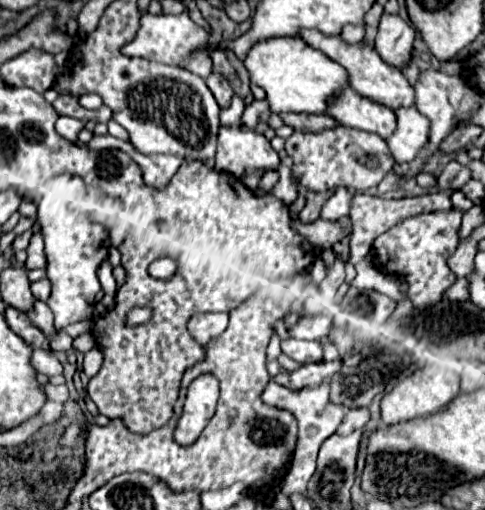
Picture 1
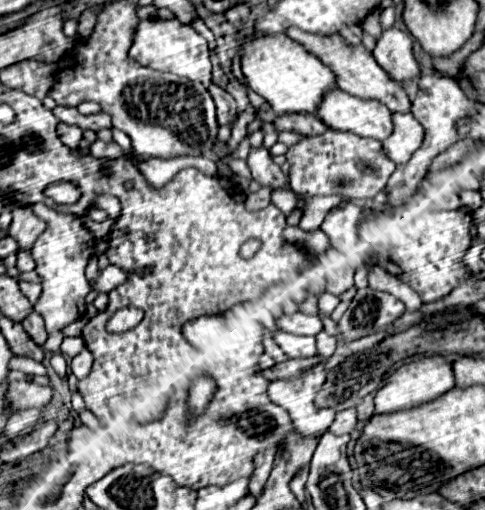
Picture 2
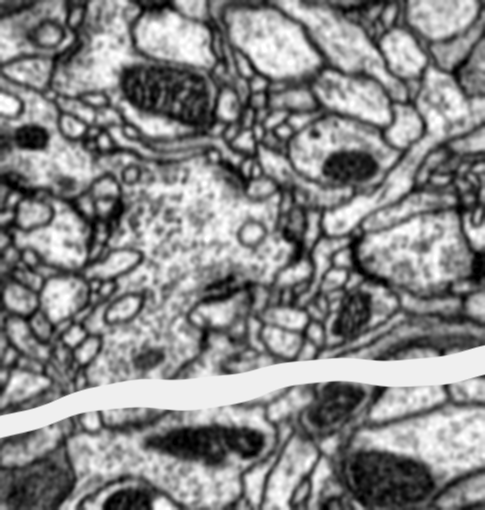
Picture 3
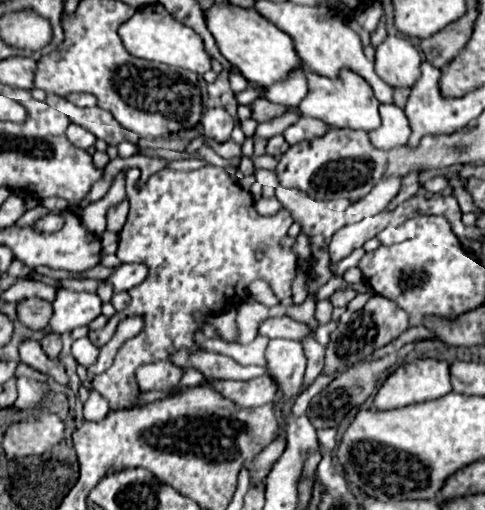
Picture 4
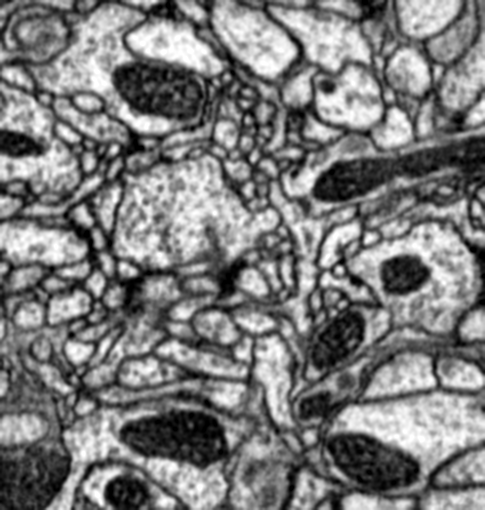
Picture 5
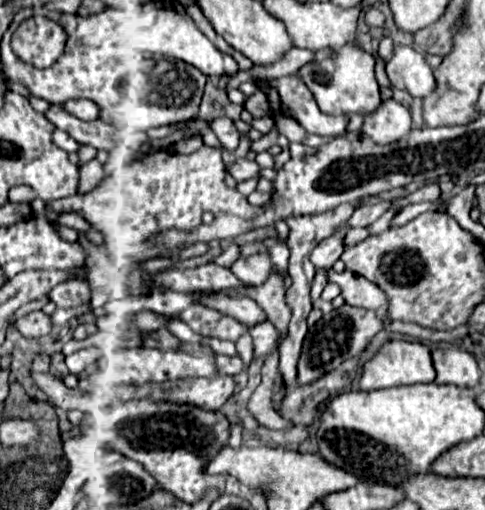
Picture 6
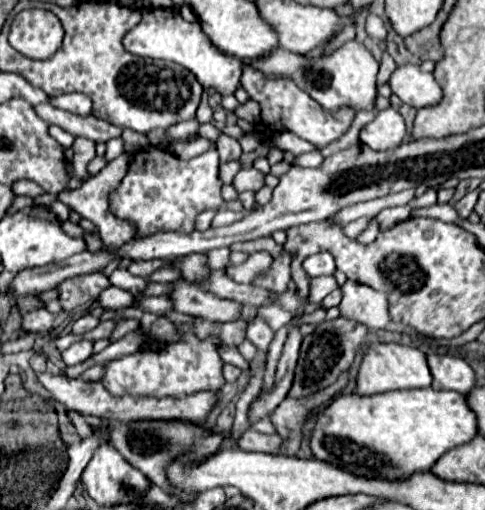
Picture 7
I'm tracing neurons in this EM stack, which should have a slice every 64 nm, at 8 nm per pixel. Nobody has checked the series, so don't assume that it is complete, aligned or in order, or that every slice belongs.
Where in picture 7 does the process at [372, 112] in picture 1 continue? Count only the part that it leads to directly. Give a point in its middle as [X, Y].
[347, 80]

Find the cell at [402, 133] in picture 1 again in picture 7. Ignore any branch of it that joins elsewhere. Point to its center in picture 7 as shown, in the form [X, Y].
[387, 132]

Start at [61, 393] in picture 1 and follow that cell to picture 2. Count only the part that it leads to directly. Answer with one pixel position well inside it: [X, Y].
[22, 395]

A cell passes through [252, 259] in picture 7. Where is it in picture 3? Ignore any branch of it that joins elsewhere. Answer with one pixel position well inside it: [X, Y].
[260, 303]

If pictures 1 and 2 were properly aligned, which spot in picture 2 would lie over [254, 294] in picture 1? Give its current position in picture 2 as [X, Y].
[244, 300]

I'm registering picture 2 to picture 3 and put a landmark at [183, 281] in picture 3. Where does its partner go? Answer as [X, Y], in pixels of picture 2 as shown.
[180, 297]

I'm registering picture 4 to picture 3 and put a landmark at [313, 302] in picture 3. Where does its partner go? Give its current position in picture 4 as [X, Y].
[323, 314]

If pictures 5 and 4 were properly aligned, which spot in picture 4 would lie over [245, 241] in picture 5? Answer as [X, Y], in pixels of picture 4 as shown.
[254, 245]

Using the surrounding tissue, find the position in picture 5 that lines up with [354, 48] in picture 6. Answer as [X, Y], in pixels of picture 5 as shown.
[354, 54]

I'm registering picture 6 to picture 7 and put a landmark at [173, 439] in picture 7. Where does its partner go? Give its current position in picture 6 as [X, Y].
[173, 433]

